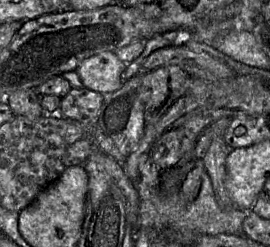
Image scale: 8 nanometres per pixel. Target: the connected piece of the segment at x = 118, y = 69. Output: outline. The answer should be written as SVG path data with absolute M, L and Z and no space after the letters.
M104 51L83 60L76 72L83 87L110 94L121 87L126 68L115 52Z

